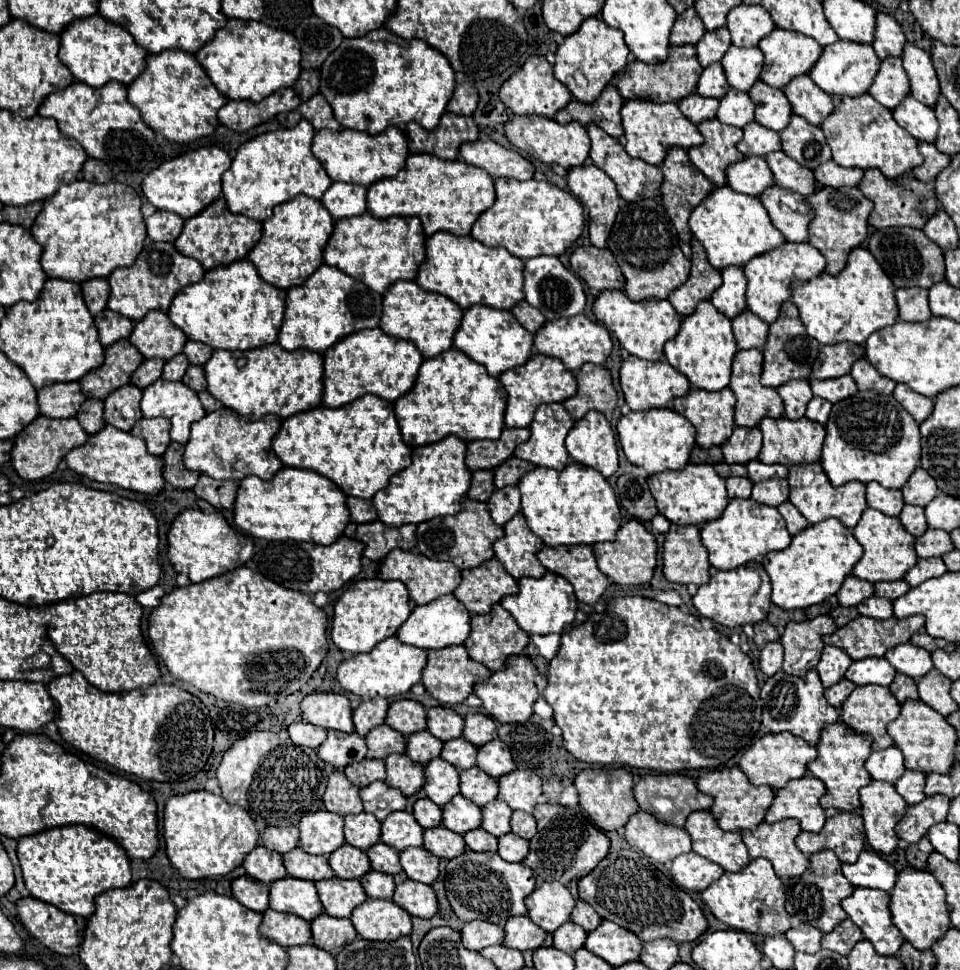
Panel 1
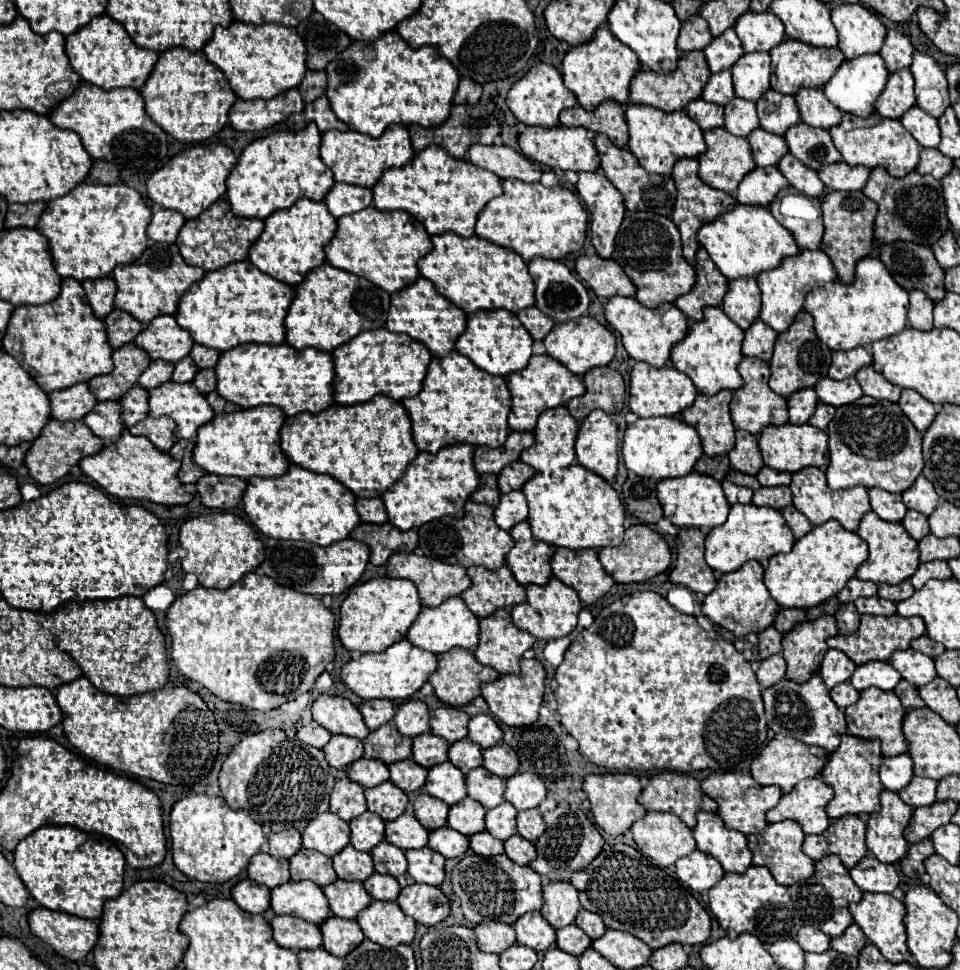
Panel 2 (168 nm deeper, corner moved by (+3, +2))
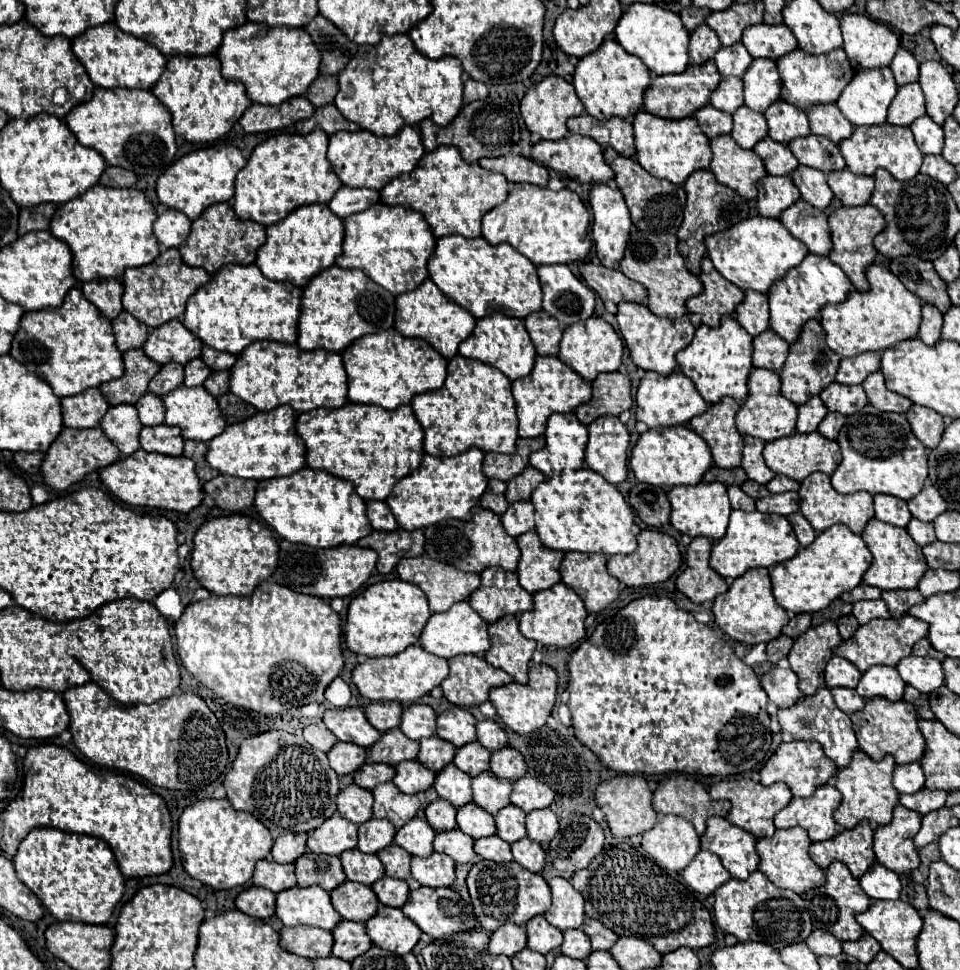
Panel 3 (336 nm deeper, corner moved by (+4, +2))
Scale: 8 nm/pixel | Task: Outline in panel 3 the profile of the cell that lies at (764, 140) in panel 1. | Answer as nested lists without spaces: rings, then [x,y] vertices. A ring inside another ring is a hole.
[[[765,137],[761,139],[753,151],[763,159],[767,173],[771,175],[789,175],[799,163],[797,159],[791,155],[791,149],[783,143],[775,143],[773,139]]]

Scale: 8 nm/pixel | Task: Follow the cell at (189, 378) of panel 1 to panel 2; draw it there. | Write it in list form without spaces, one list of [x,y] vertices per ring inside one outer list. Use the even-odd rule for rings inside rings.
[[[200,369],[198,379],[194,379],[194,385],[202,395],[208,395],[216,389],[216,371],[214,369]]]

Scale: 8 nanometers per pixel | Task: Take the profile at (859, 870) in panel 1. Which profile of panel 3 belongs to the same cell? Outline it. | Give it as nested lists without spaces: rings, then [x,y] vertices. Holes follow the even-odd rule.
[[[873,863],[865,875],[859,877],[861,889],[871,899],[899,899],[901,879],[895,871],[887,871],[881,863]]]

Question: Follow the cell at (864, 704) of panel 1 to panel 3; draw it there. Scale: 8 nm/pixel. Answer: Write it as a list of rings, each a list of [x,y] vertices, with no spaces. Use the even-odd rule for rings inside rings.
[[[867,699],[861,711],[851,715],[853,731],[859,741],[859,749],[865,751],[873,761],[881,761],[887,753],[895,757],[897,763],[913,763],[919,761],[925,749],[925,739],[917,727],[917,713],[915,707],[907,701],[889,703],[887,699]]]

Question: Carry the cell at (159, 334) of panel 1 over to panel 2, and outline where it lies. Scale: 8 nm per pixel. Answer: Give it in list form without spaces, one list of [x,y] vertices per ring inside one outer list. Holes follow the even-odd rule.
[[[160,315],[158,319],[150,321],[142,335],[138,335],[136,345],[144,349],[152,359],[178,363],[190,353],[194,339],[176,323],[172,315]]]

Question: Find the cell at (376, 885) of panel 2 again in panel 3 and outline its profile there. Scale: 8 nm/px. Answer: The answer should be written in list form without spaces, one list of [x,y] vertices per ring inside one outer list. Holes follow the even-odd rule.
[[[381,877],[381,881],[375,881],[371,885],[377,899],[387,907],[403,907],[409,897],[409,887],[403,879],[393,877]]]

